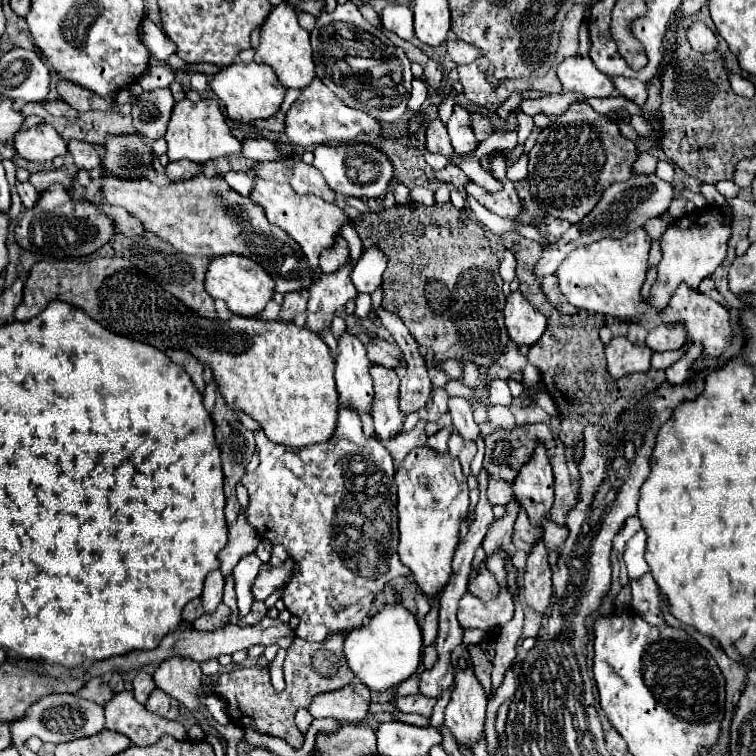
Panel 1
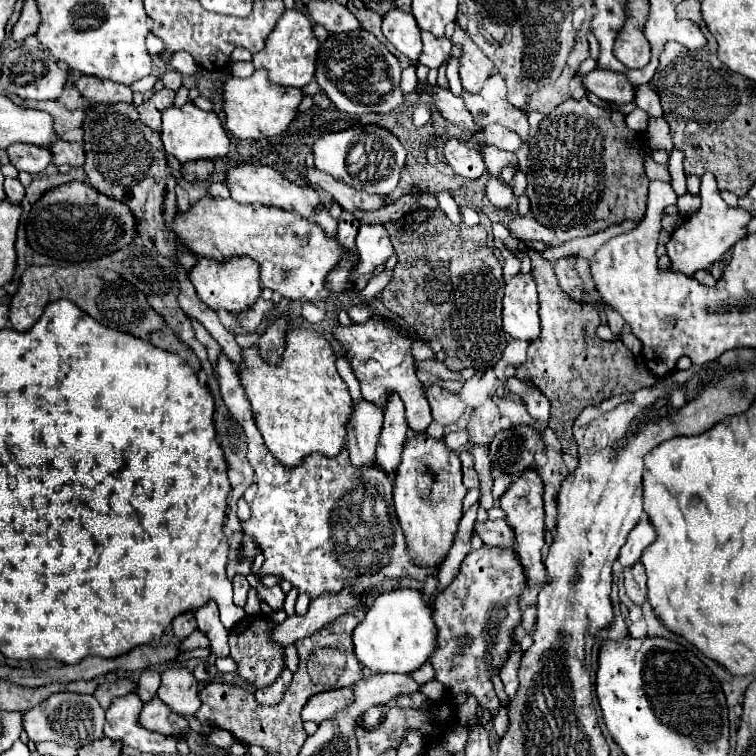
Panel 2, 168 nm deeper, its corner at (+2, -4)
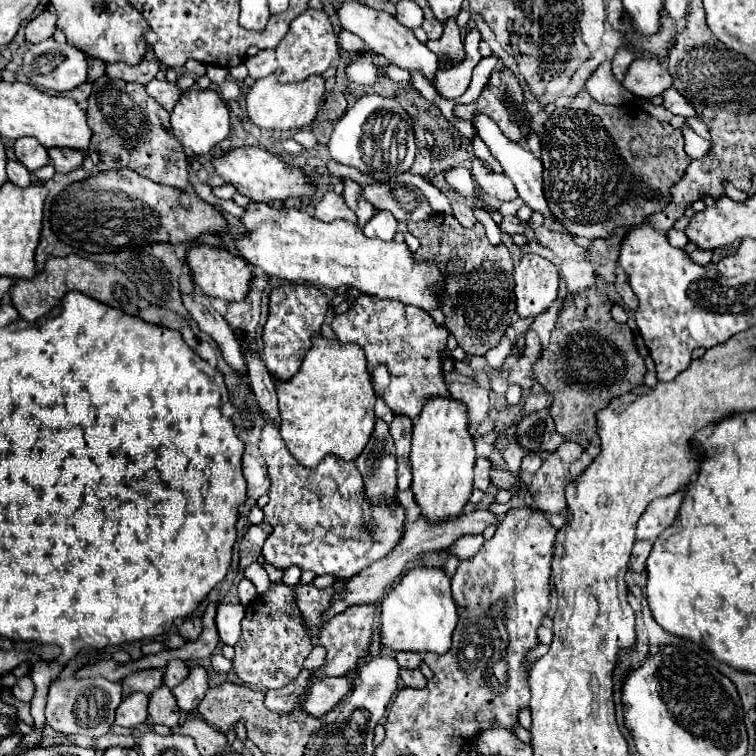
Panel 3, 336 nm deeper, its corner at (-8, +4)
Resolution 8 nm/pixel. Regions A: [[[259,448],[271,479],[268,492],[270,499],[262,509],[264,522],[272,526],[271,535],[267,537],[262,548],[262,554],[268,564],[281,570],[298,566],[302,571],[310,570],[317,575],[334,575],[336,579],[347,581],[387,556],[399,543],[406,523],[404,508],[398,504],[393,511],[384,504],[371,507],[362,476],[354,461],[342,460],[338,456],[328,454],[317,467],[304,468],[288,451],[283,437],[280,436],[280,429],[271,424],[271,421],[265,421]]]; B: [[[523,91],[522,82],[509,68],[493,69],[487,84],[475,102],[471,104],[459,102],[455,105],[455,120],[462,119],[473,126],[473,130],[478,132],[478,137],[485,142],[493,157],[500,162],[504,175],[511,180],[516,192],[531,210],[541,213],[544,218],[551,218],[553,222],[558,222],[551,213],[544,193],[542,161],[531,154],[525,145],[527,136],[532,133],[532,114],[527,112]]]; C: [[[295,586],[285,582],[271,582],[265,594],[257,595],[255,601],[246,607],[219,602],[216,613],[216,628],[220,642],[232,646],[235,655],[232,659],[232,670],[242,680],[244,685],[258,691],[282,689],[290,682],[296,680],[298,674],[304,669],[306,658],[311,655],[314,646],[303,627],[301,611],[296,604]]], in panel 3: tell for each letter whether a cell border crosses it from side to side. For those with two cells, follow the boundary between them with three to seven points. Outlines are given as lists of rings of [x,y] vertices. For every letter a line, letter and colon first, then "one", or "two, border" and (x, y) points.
A: one
B: two, border (473, 125), (473, 115), (476, 112), (481, 112), (506, 137), (513, 141), (524, 142)
C: two, border (244, 607), (244, 614), (240, 624), (241, 633), (235, 646)

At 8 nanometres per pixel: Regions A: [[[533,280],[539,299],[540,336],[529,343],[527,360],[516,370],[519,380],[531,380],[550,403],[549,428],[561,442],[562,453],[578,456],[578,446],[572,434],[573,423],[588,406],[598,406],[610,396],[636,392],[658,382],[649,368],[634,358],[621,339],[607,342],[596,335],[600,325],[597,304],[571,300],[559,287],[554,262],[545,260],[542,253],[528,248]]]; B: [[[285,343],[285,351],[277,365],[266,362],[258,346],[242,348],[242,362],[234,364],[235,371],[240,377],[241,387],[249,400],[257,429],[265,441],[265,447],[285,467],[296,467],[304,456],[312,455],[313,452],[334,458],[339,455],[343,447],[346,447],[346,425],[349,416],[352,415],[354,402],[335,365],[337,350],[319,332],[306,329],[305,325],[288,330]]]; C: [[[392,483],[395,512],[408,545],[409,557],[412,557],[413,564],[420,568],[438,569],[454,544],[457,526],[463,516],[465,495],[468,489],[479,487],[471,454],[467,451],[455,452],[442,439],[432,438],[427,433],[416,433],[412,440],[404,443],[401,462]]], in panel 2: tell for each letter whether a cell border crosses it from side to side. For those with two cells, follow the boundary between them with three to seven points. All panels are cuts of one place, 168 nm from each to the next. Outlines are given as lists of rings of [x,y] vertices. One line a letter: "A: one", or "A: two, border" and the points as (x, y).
A: one
B: one
C: two, border (458, 453), (461, 465), (461, 481), (468, 488)

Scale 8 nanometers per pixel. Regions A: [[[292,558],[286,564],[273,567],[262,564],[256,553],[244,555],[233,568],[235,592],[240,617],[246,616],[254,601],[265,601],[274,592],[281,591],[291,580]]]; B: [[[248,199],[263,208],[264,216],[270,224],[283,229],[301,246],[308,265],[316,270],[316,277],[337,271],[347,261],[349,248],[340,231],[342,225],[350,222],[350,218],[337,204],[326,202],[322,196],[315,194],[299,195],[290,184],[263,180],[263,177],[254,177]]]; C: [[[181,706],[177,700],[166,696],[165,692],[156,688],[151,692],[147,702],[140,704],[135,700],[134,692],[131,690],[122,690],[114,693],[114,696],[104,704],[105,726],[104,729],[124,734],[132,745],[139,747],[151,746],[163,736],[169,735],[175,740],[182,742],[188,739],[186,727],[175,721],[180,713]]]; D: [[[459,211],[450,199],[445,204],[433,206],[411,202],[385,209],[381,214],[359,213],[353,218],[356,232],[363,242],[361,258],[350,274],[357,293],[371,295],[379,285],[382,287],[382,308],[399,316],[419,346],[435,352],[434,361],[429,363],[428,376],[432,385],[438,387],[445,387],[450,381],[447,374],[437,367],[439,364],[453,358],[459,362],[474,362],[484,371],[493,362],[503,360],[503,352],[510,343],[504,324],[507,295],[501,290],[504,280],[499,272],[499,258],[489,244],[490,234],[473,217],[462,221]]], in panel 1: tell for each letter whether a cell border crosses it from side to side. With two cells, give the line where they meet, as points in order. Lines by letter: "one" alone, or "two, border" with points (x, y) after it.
A: two, border (262, 564), (251, 586), (251, 594), (254, 599)
B: two, border (339, 233), (334, 237), (333, 243), (318, 255), (318, 265), (322, 272)
C: two, border (144, 704), (144, 707), (152, 713), (174, 721)
D: two, border (363, 249), (376, 245), (387, 259), (380, 285)

